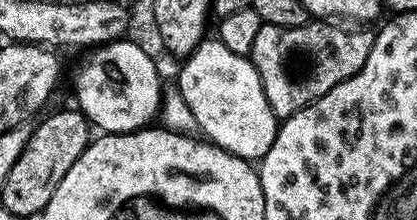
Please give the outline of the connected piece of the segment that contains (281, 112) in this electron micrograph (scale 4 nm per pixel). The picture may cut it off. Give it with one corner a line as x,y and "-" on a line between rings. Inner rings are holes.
311,19
305,25
299,27
275,27
274,25
261,25
259,33
255,35
255,45
251,54
253,66
257,68
257,74
261,76
263,91
267,95
267,103
271,103
271,111
279,119
295,115
303,107
310,105
315,99
319,99
335,83
347,79
363,67
367,61
367,55
373,46
374,30
369,27
353,27
357,29
340,29
325,19

